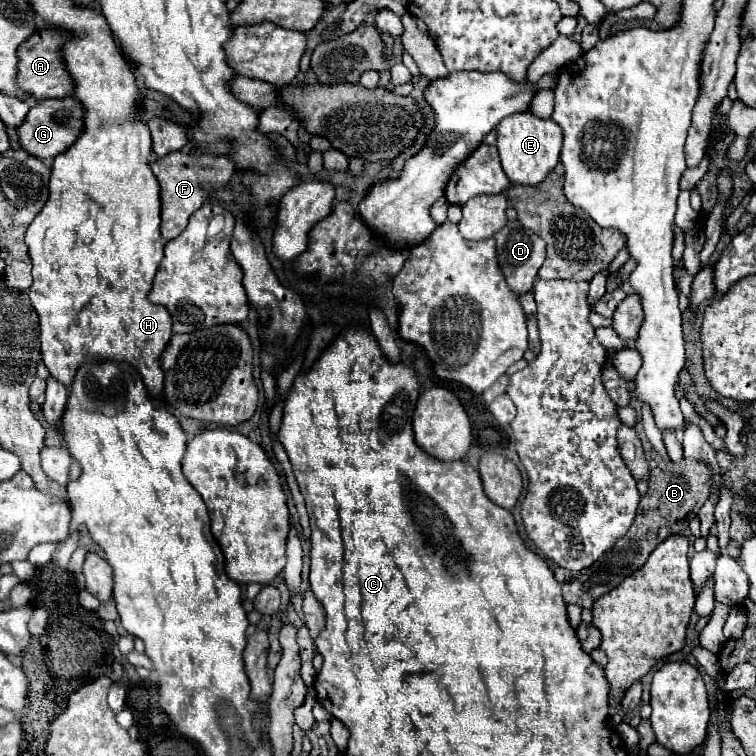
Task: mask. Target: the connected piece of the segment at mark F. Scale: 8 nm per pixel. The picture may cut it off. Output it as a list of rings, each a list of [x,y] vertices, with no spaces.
[[[170,153],[164,159],[154,159],[150,163],[152,173],[160,181],[162,187],[162,223],[160,223],[160,233],[164,239],[174,239],[178,237],[186,225],[190,215],[202,207],[202,203],[208,199],[206,195],[220,187],[222,183],[228,183],[228,179],[234,173],[234,165],[226,155],[190,155],[190,153]]]

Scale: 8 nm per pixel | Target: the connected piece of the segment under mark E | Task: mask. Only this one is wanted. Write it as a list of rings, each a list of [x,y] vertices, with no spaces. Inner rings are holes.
[[[516,113],[498,125],[498,141],[502,169],[514,185],[538,185],[560,161],[562,129],[552,119],[540,119],[532,113]]]

